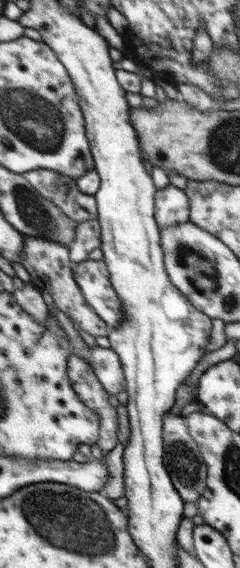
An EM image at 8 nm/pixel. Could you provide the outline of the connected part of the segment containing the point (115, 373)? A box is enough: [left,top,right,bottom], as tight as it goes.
[83,346,127,395]

